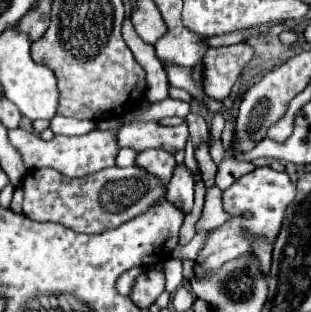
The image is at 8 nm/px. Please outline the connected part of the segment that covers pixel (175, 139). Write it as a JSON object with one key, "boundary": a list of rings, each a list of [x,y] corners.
{"boundary":[[[132,122],[116,132],[118,148],[132,148],[142,152],[146,148],[164,148],[172,152],[177,164],[184,163],[184,144],[188,138],[186,123],[178,126],[160,126],[158,122]]]}

